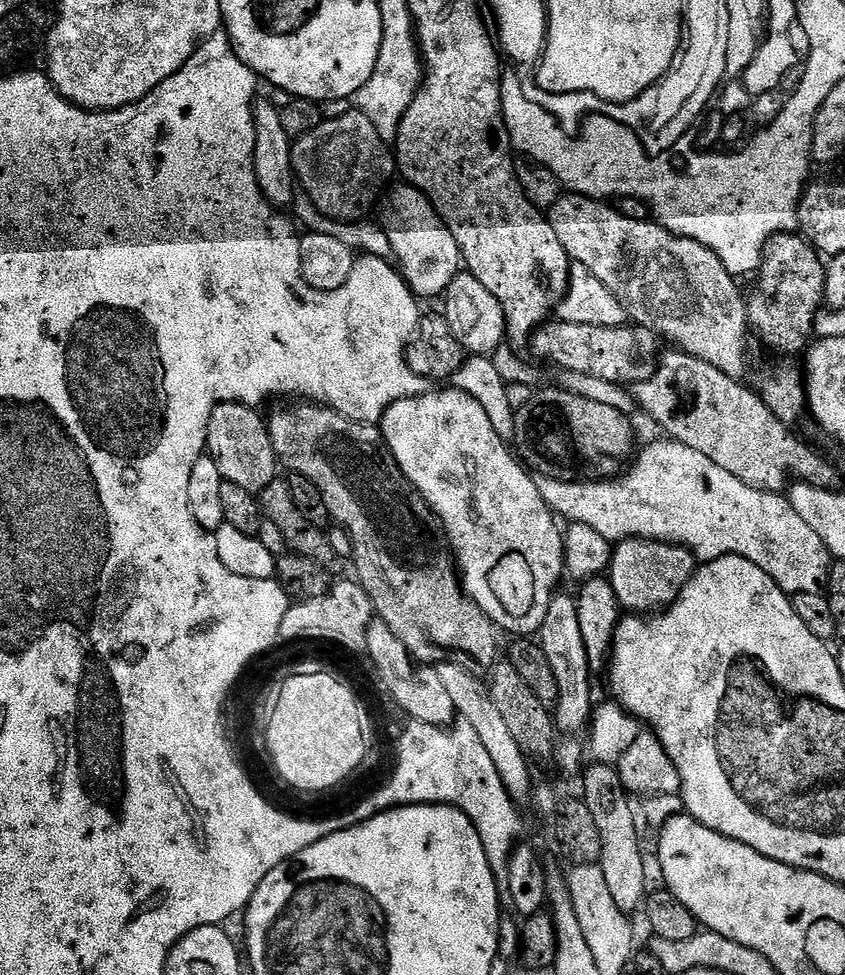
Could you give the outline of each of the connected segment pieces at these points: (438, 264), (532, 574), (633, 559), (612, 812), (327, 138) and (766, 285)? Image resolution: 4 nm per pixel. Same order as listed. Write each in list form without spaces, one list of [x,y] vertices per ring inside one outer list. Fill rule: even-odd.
[[[400,182],[400,185],[394,188],[387,193],[388,201],[386,201],[387,196],[383,201],[385,204],[382,227],[386,238],[390,238],[398,271],[417,298],[443,297],[450,282],[454,282],[454,278],[462,271],[458,242],[454,234],[450,234],[448,225],[444,223],[436,212],[436,207],[424,192],[419,192],[407,182]]]
[[[448,386],[449,388],[445,390],[445,392],[435,392],[435,390],[429,390],[424,393],[423,396],[415,396],[414,398],[410,398],[409,400],[399,400],[397,404],[390,404],[384,413],[382,413],[382,419],[379,421],[378,427],[381,432],[384,434],[384,440],[388,443],[388,448],[394,454],[394,458],[398,463],[400,463],[400,469],[402,470],[402,474],[406,474],[406,478],[411,484],[416,487],[417,490],[422,494],[422,498],[431,506],[433,512],[435,512],[437,518],[440,519],[441,524],[444,526],[444,534],[448,538],[448,542],[451,548],[451,551],[454,553],[455,563],[458,565],[458,575],[463,583],[465,592],[468,593],[468,597],[473,600],[475,604],[478,605],[479,608],[482,609],[483,612],[486,613],[487,616],[492,619],[492,623],[496,625],[497,629],[503,630],[504,628],[508,632],[516,632],[517,637],[524,638],[529,634],[539,633],[540,627],[542,626],[542,622],[546,618],[546,614],[550,610],[550,606],[552,605],[552,597],[557,595],[558,588],[556,588],[556,583],[559,582],[560,576],[563,577],[565,575],[565,563],[564,563],[564,542],[565,537],[562,535],[561,529],[556,529],[556,523],[558,523],[557,517],[554,515],[551,508],[549,508],[548,504],[542,498],[542,494],[540,493],[540,485],[534,479],[531,480],[530,472],[528,468],[525,467],[523,463],[516,456],[512,457],[512,452],[508,449],[509,445],[501,438],[498,434],[498,430],[494,430],[494,422],[490,422],[490,414],[486,414],[486,410],[484,407],[478,403],[477,400],[474,399],[469,392],[462,392],[459,388],[455,386]]]
[[[621,540],[611,553],[611,564],[607,567],[606,577],[614,588],[621,609],[632,614],[656,614],[677,600],[697,567],[698,561],[692,551],[680,544],[667,544],[664,540]]]
[[[593,763],[591,765],[592,769],[588,773],[585,771],[584,776],[584,792],[582,792],[582,798],[586,802],[586,806],[590,806],[590,815],[594,818],[594,823],[598,826],[598,835],[602,837],[602,854],[600,855],[599,866],[604,874],[606,874],[606,884],[610,886],[610,894],[614,897],[614,902],[618,902],[620,909],[626,913],[632,914],[635,913],[634,910],[636,907],[638,909],[645,903],[646,900],[646,891],[644,892],[644,852],[640,849],[640,828],[636,825],[636,818],[638,822],[638,812],[637,809],[632,809],[633,801],[630,799],[629,793],[626,791],[624,783],[620,780],[620,773],[615,767],[611,764],[597,764]]]
[[[358,110],[344,112],[333,120],[321,119],[320,125],[310,134],[295,137],[292,147],[292,170],[299,187],[305,188],[307,199],[317,205],[325,214],[334,213],[335,219],[341,222],[360,222],[364,216],[381,199],[382,193],[389,187],[388,179],[397,175],[398,169],[394,159],[394,152],[382,138],[366,114]]]
[[[781,234],[772,237],[768,241],[767,246],[764,248],[764,261],[760,263],[758,269],[758,277],[760,276],[760,281],[756,284],[756,293],[750,296],[748,300],[748,322],[753,333],[756,332],[760,335],[760,340],[768,348],[773,348],[776,352],[781,352],[781,357],[792,358],[795,352],[803,353],[805,349],[809,347],[810,339],[808,340],[808,335],[811,337],[813,335],[816,326],[816,315],[822,311],[822,305],[825,303],[824,299],[824,274],[826,271],[825,261],[822,259],[821,253],[817,249],[813,248],[811,244],[808,243],[807,239],[800,234]]]

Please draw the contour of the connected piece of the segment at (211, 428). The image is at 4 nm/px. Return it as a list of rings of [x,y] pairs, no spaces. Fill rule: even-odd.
[[[217,404],[208,423],[206,449],[227,483],[242,486],[242,490],[250,490],[254,494],[264,492],[270,482],[278,479],[276,451],[265,417],[260,414],[257,409],[247,408],[244,404]]]

